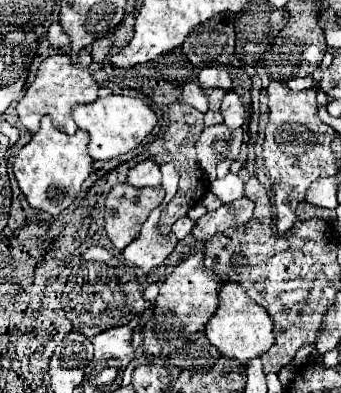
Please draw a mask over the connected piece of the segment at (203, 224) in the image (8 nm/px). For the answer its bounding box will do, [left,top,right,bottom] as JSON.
[192,197,254,241]

